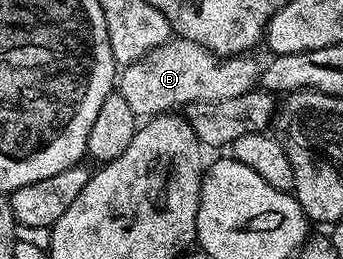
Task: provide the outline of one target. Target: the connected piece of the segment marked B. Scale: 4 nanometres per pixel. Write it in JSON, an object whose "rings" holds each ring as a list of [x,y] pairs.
{"rings":[[[173,36],[164,45],[159,45],[154,51],[150,51],[142,59],[138,59],[134,63],[123,66],[118,73],[118,91],[122,95],[122,99],[126,99],[126,104],[130,106],[130,111],[136,113],[137,118],[147,119],[149,117],[156,117],[160,113],[167,113],[169,111],[176,111],[179,107],[187,107],[192,101],[217,101],[218,99],[234,99],[234,95],[246,95],[252,89],[257,88],[258,82],[262,77],[261,62],[256,62],[252,55],[233,55],[230,57],[217,57],[216,54],[211,53],[206,47],[202,47],[198,43],[194,43],[185,37]]]}

